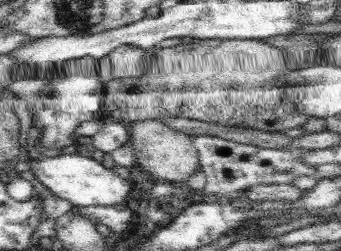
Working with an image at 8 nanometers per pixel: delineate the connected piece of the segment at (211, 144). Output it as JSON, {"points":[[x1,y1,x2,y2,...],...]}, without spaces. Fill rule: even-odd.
{"points":[[195,136,193,146,198,151,198,163,206,174,205,201,216,202,216,197,241,198,246,187,262,183,290,183,300,175,314,175,314,167,305,167,296,157,297,151,279,151,273,148,241,144,215,136]]}

